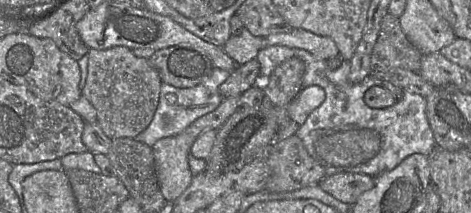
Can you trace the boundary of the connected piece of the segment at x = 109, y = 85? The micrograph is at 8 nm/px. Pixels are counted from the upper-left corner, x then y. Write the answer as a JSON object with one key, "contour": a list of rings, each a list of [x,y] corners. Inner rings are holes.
{"contour":[[[125,46],[88,51],[86,83],[81,94],[94,106],[97,123],[110,139],[135,138],[151,123],[157,109],[162,80],[148,59],[136,57]]]}

